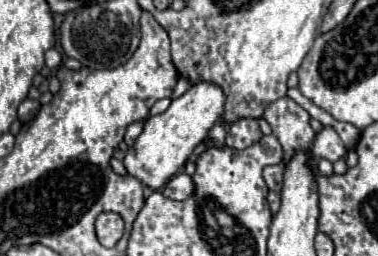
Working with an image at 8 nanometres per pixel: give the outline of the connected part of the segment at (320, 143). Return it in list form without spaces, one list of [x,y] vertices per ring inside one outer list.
[[[323,126],[323,130],[313,140],[313,154],[317,158],[327,158],[331,162],[337,162],[347,154],[345,144],[341,142],[339,134],[331,126]]]

